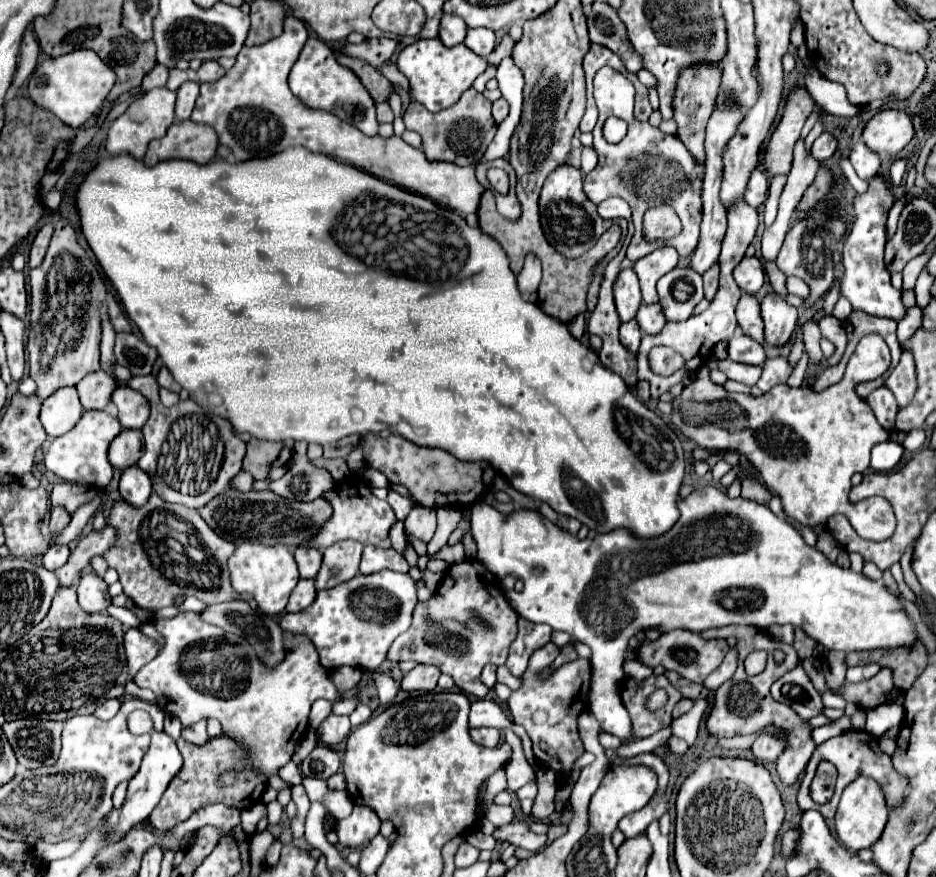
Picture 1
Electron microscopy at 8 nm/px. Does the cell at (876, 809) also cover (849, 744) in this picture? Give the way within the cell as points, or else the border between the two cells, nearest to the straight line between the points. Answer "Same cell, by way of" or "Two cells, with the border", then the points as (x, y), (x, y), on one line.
Two cells, with the border (835, 818), (844, 789), (861, 776), (875, 779), (880, 783), (889, 808)

